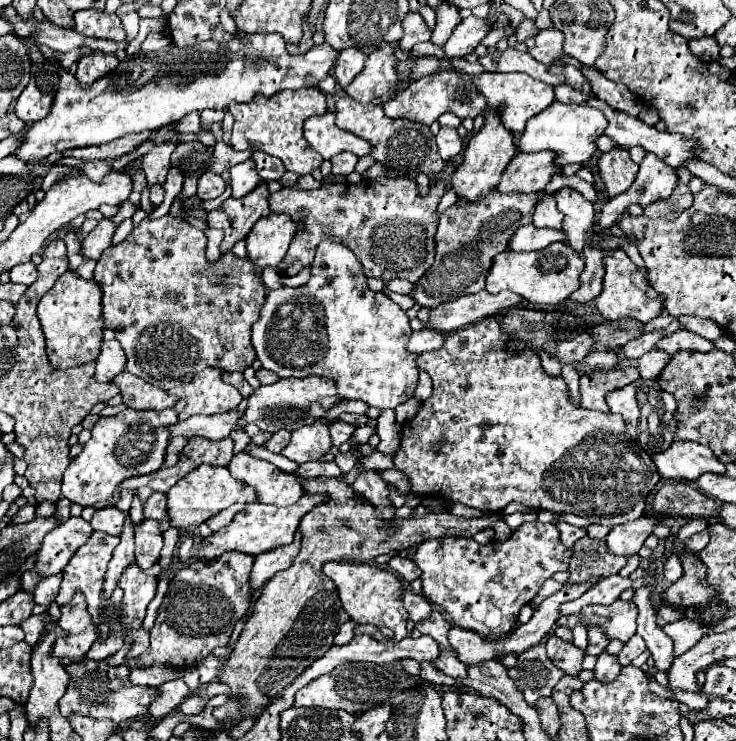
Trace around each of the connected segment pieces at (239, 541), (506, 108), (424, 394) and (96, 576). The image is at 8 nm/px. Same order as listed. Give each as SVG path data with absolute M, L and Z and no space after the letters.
M305 493L295 505L289 505L289 507L275 507L275 505L263 505L259 501L255 503L247 503L239 513L235 513L233 521L211 533L209 537L205 537L201 541L201 547L193 553L193 559L199 559L199 561L215 561L219 559L219 555L227 553L227 551L239 551L239 553L245 553L245 555L251 555L251 557L257 557L259 553L263 551L271 551L279 545L287 545L293 541L293 535L299 527L299 521L301 517L311 511L315 505L323 503L327 497L325 495L313 495L313 493Z
M481 73L481 75L467 75L467 77L475 79L479 93L487 97L487 101L489 101L487 111L501 109L501 121L513 133L523 133L525 123L555 101L553 85L535 81L525 73Z
M421 371L421 373L419 373L419 383L417 383L415 397L421 399L421 401L425 401L425 399L431 397L431 391L433 391L433 387L431 387L431 377L429 377L425 371Z
M93 531L93 535L87 539L87 543L75 551L71 561L63 569L63 583L61 583L61 589L59 589L59 595L57 595L57 603L65 605L73 597L73 593L77 589L81 589L85 593L89 613L91 613L91 617L93 617L93 621L97 625L99 613L101 613L101 589L103 589L107 563L109 563L109 549L115 549L117 545L119 545L119 537L111 537L111 535L103 533L103 531Z

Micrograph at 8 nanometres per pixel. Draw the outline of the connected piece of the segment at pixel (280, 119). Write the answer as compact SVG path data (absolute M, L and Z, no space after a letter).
M305 87L299 91L279 91L279 95L273 95L271 99L263 95L255 95L255 99L251 99L249 103L231 103L229 111L235 117L233 135L231 135L231 145L235 151L245 151L247 147L265 151L273 157L279 157L285 169L297 175L309 175L313 169L317 169L323 163L323 157L317 151L313 153L305 151L309 143L303 137L305 119L327 113L327 97L317 87Z

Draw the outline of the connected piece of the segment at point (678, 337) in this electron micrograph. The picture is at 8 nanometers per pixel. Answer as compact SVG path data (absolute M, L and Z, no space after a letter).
M679 329L667 337L661 337L659 343L655 345L655 349L661 349L669 355L675 355L675 351L681 351L681 349L701 349L701 351L711 351L713 349L713 343L711 341L705 341L703 337L691 333L691 331L685 331L685 329Z

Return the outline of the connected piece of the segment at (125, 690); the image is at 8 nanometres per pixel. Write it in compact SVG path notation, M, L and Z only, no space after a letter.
M85 661L67 665L67 673L71 675L67 693L59 701L61 713L69 717L71 713L89 715L93 719L111 719L115 725L123 725L129 719L141 719L149 715L149 705L161 695L155 687L137 687L129 681L129 667L109 667L105 661Z

